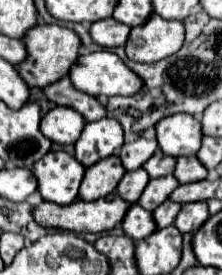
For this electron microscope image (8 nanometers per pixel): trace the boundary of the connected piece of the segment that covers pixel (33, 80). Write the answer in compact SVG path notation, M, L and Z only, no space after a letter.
M38 24L24 34L24 44L26 44L28 56L16 66L16 70L22 76L22 80L26 80L28 86L42 88L68 74L70 66L78 56L80 38L70 28L64 28L58 24Z

